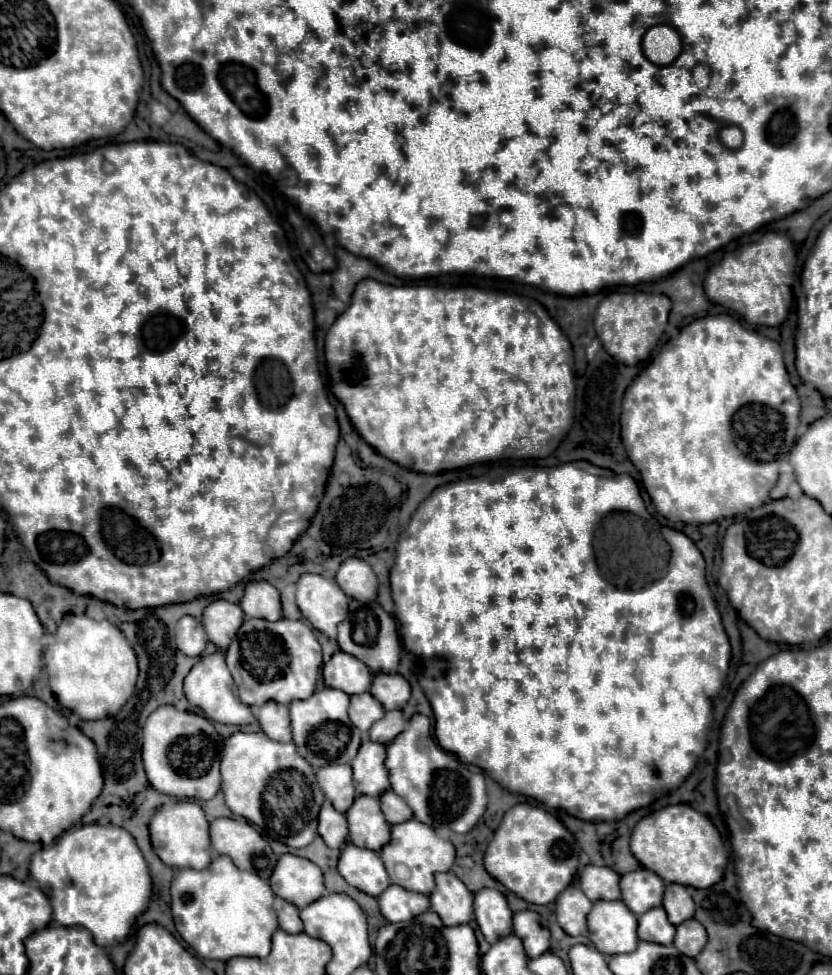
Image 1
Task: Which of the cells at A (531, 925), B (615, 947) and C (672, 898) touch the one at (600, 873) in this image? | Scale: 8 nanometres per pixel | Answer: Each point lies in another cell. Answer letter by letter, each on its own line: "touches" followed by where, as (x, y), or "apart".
A: apart
B: touches (607, 900)
C: apart

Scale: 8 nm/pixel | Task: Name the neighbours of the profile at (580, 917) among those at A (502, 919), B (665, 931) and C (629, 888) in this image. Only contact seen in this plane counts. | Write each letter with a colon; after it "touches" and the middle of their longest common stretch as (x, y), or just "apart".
A: apart
B: apart
C: apart

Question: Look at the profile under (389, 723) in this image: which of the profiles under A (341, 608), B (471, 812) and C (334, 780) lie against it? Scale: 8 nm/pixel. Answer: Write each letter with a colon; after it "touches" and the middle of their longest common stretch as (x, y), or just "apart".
A: apart
B: touches (399, 735)
C: apart

